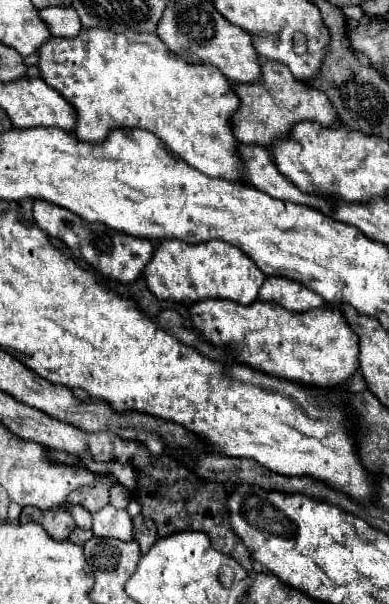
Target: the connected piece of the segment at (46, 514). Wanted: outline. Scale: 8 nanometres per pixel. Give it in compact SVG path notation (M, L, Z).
M24 507L20 515L20 523L30 523L30 521L42 525L46 533L52 535L54 539L68 539L76 527L68 509L40 511L38 507Z

